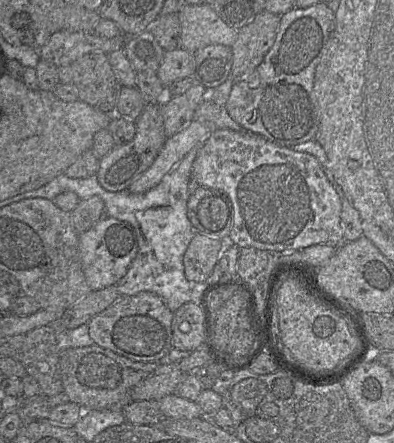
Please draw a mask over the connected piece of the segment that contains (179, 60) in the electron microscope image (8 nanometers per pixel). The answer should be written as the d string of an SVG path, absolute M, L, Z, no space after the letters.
M177 47L165 51L163 60L157 70L157 76L165 87L170 84L194 75L193 53Z

